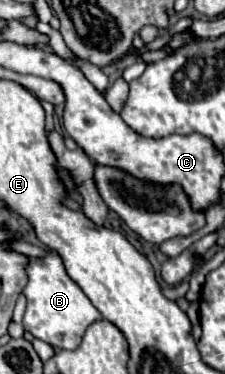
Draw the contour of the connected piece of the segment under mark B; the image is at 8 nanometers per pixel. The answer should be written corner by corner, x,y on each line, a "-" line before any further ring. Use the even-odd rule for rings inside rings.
48,251
44,257
28,257
26,275
28,283
24,287
24,295
28,305
22,321
24,329
30,331
36,339
50,343
54,349
76,349
82,341
86,327
96,319
102,319
98,309
68,277
64,263
56,251

